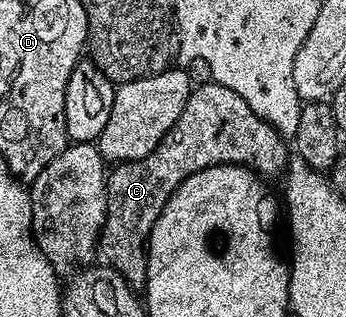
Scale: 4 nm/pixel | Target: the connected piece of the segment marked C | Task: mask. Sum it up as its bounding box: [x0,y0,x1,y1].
[100,80,288,288]

